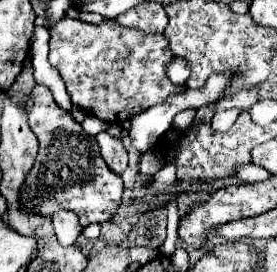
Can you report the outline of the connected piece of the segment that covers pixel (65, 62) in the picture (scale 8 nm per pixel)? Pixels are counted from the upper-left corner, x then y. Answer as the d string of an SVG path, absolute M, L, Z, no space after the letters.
M65 17L53 25L49 49L49 63L63 77L73 105L109 125L123 123L153 107L153 103L161 103L161 99L185 89L173 85L165 73L173 57L167 37L123 27L115 19L93 25Z

